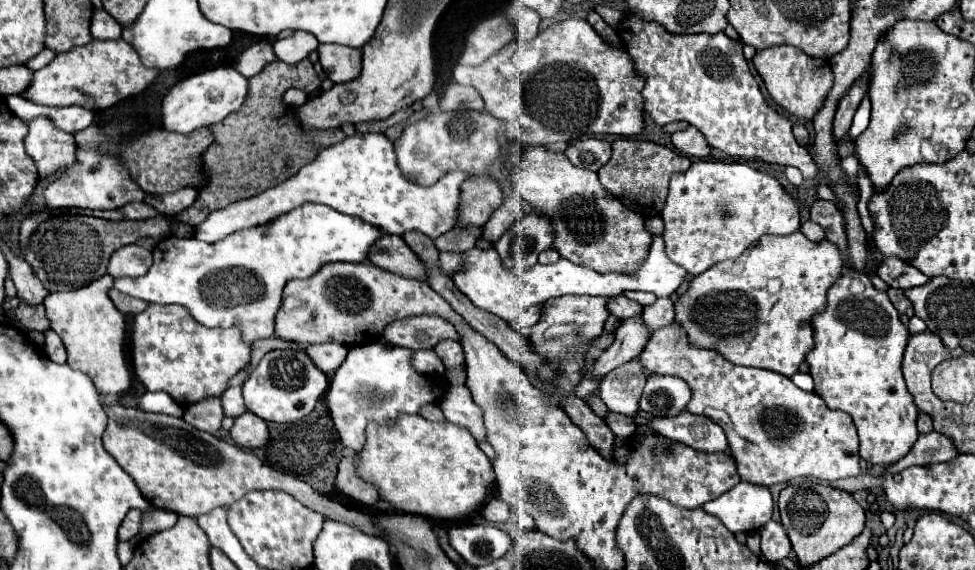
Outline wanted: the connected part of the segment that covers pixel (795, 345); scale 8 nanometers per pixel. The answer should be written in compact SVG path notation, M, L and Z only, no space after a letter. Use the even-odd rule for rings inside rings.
M796 230L794 234L788 234L788 236L762 236L756 244L752 244L742 256L738 256L736 260L724 260L720 264L714 264L712 268L708 268L706 272L702 272L700 276L696 276L690 284L690 288L686 290L686 294L680 296L680 300L676 302L676 322L680 322L686 332L688 332L688 338L692 344L700 346L700 348L710 348L710 350L716 350L720 352L726 360L730 360L732 364L740 364L740 366L756 366L756 368L766 368L766 370L772 370L772 372L778 372L778 374L784 374L784 376L794 376L798 372L798 366L804 362L804 356L812 350L814 346L814 340L812 340L812 316L820 310L826 308L826 292L828 288L836 282L836 278L840 276L842 272L842 256L840 256L840 250L836 248L836 244L830 244L830 240L822 240L818 244L810 242L800 230ZM738 266L738 272L734 274L732 268Z

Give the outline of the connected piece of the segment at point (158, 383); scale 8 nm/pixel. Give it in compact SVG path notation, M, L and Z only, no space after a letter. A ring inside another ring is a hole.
M152 304L140 312L134 318L132 346L134 372L146 390L168 392L184 408L208 396L220 396L228 380L240 372L244 364L250 364L252 352L252 346L242 342L238 328L204 328L186 308L176 304Z

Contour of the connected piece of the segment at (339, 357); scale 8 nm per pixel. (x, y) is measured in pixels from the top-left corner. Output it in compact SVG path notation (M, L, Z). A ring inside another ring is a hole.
M312 344L306 346L306 354L324 374L334 374L336 368L344 362L348 348L344 344Z

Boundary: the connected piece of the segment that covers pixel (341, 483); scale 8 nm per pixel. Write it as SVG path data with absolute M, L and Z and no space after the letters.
M356 454L344 456L340 460L340 464L338 464L340 470L338 470L338 478L336 478L336 490L342 492L344 496L350 496L352 500L356 500L362 506L374 506L380 500L380 494L376 492L374 484L368 484L358 476L356 464L358 464Z

